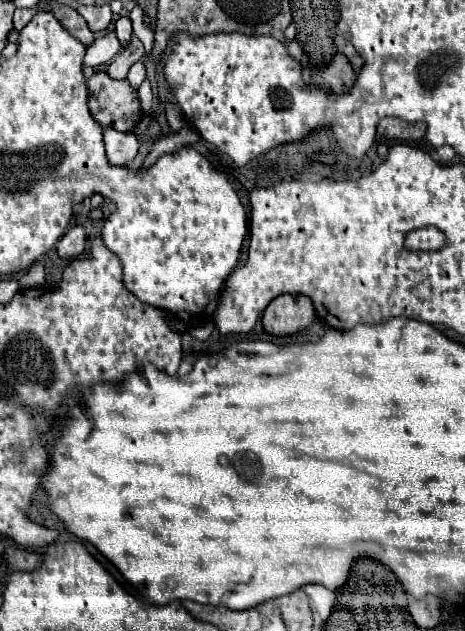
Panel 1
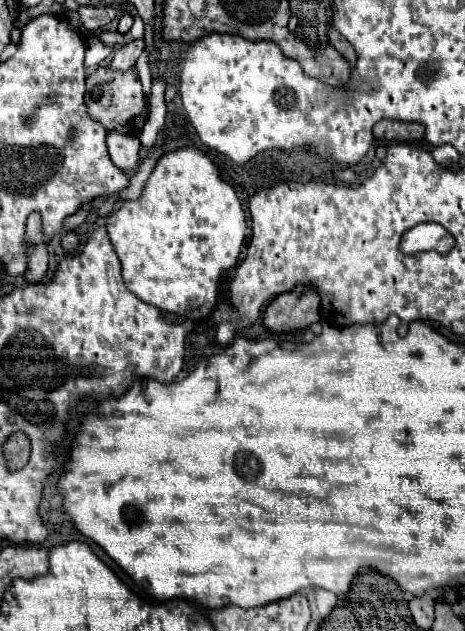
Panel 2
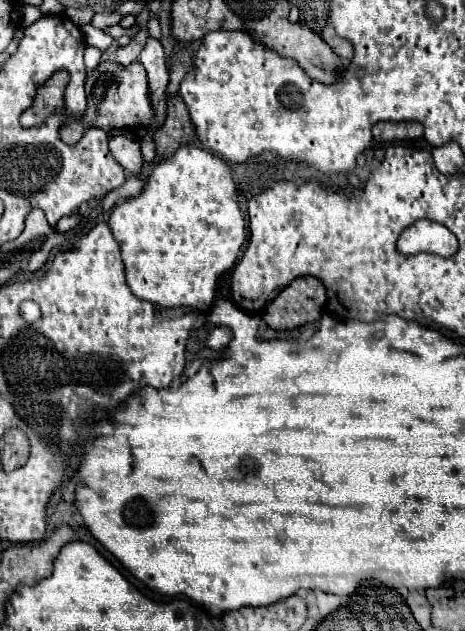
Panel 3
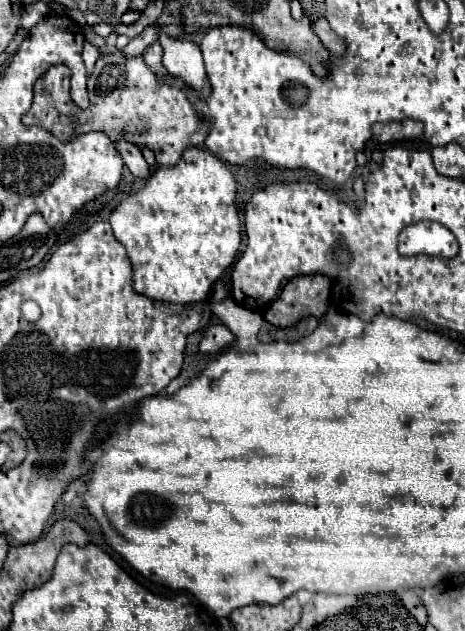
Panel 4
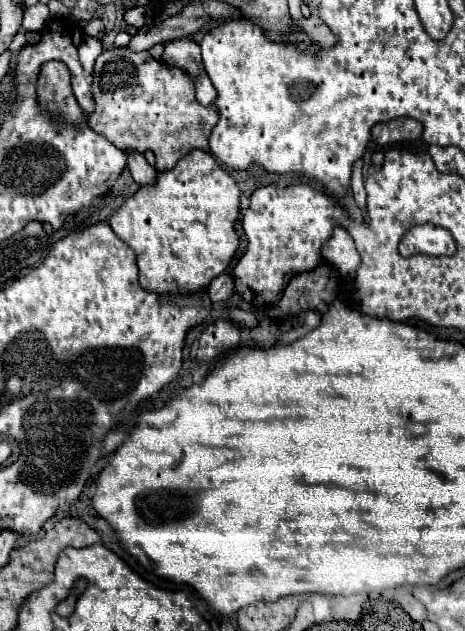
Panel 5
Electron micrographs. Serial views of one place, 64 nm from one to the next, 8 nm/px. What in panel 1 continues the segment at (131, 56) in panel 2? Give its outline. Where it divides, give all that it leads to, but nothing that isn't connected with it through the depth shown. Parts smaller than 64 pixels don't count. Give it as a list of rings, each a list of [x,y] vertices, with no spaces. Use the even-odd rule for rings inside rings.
[[[132,36],[130,46],[124,48],[120,54],[116,54],[112,58],[112,62],[110,62],[106,72],[110,74],[110,78],[126,78],[130,66],[134,62],[138,62],[142,56],[144,56],[144,46],[142,46],[142,42],[136,36]]]

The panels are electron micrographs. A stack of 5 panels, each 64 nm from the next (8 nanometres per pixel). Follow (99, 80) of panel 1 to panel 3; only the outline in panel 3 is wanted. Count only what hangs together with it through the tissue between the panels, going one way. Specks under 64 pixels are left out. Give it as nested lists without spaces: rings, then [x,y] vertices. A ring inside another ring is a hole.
[[[108,60],[98,64],[98,68],[88,74],[88,110],[80,120],[70,118],[62,126],[62,140],[66,144],[78,142],[88,126],[104,128],[110,136],[124,134],[140,140],[148,132],[148,124],[152,122],[152,118],[154,118],[154,110],[150,102],[150,90],[148,90],[144,66],[136,60],[124,68]]]

